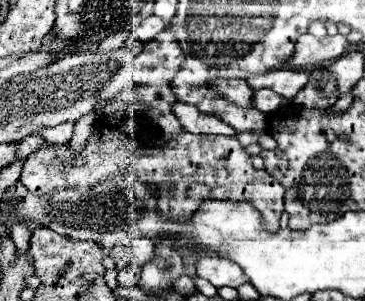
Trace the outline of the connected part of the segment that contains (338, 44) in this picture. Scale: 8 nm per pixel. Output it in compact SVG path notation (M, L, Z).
M305 34L299 38L293 56L287 60L285 66L291 70L313 70L313 68L325 68L329 62L343 56L347 50L345 36L327 36L323 40L317 40L311 34Z

